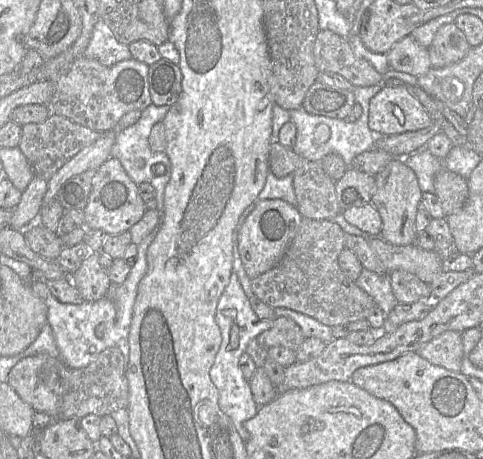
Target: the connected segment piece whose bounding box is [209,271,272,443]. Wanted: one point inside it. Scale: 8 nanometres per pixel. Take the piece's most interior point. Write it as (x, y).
(238, 324)

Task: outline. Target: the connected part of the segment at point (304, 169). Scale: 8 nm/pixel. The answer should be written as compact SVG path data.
M279 141L270 145L268 165L270 171L277 177L283 178L289 174L293 175L293 188L297 200L297 209L303 218L313 220L332 220L341 213L334 182L320 167L318 162L309 161L291 148L284 147Z

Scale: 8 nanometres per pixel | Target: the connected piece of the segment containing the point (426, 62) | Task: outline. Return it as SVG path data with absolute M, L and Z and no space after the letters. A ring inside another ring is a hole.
M412 35L398 41L387 52L387 59L390 69L415 77L426 74L432 68L428 47L420 44Z

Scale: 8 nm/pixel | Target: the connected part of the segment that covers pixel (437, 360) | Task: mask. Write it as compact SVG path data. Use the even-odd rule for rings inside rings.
M448 330L422 345L416 352L434 365L460 372L463 358L462 332Z

